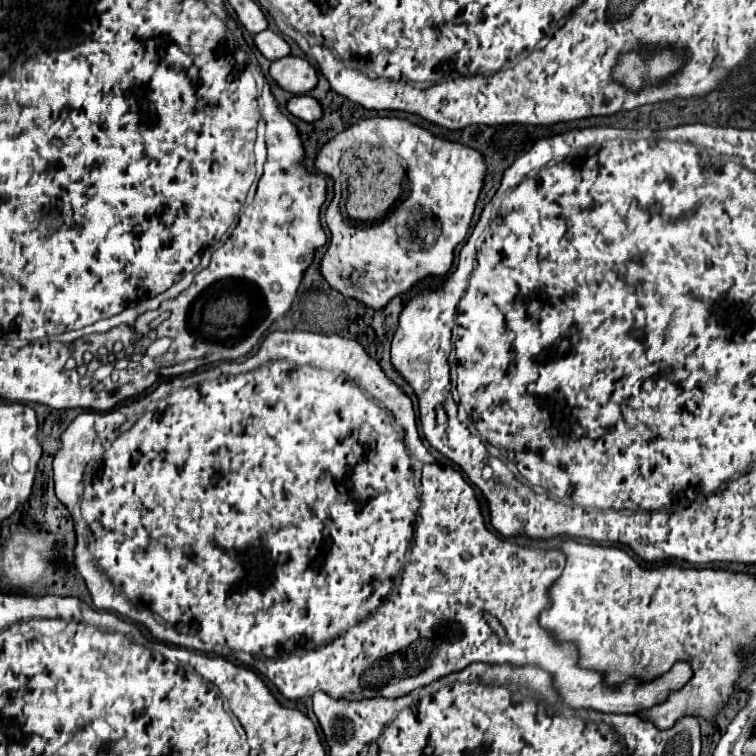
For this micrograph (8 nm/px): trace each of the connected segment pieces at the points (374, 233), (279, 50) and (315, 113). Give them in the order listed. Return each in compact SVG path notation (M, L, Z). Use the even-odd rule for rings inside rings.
M366 117L366 119L360 119L358 123L350 125L342 133L338 133L336 137L332 137L320 149L320 153L316 153L316 171L332 177L334 181L334 197L325 212L326 223L331 233L330 247L324 253L320 264L320 272L329 285L343 296L357 299L366 303L370 309L380 311L394 297L400 297L400 295L412 291L424 279L444 277L450 271L452 261L454 261L454 249L456 249L458 243L462 243L466 239L468 229L470 229L474 207L476 207L476 201L478 201L478 195L482 191L482 183L484 183L484 177L486 177L486 157L478 149L472 149L468 145L440 139L440 137L432 135L428 129L416 125L408 119ZM370 145L371 147L390 147L390 150L394 149L406 161L406 171L408 171L408 179L404 179L404 189L402 189L400 199L392 207L389 207L388 211L384 211L387 212L387 215L380 219L382 221L377 220L378 223L369 221L369 219L362 219L365 218L360 217L362 213L354 213L354 209L352 211L348 209L347 216L350 219L346 219L342 215L341 209L342 197L346 192L346 189L340 183L340 179L342 179L342 155L346 155L346 151L358 151L358 147L370 147ZM432 215L436 217L436 221L440 225L438 235L428 235L428 219L432 219ZM352 219L371 222L374 225L358 223L358 227L356 227L356 225L352 225Z
M270 29L252 35L252 39L254 39L258 51L260 51L266 59L270 59L270 61L280 59L280 57L286 57L286 55L290 53L288 43L286 43L280 35L276 35L274 31L270 31Z
M294 95L286 107L294 117L298 117L302 121L314 121L314 119L322 117L320 103L310 95Z

